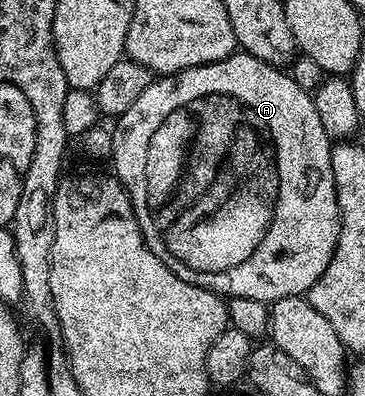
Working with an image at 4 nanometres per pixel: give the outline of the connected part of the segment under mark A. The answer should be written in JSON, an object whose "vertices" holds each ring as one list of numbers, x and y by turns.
{"vertices":[[235,52,219,62,207,62,182,70,179,74,159,77,151,86,144,88,144,92,140,92,136,104,132,104,128,112,118,117,115,126,118,127,112,130,113,173,130,197,138,227,146,237,148,248,167,268,176,272,180,280,202,286,205,290,213,290,219,296,248,296,267,304,279,302,282,298,305,295,312,284,320,280,324,268,328,268,332,260,338,239,338,205,330,163,332,139,320,124,311,91,300,88,300,84,296,84,296,80,292,80,285,69,268,64,251,54]]}

